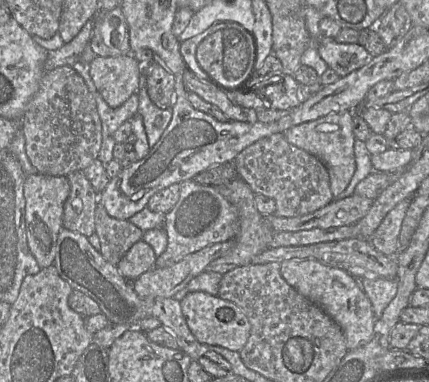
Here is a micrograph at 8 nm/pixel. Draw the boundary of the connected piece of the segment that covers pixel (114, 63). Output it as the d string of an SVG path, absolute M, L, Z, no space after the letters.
M132 54L95 57L89 64L89 73L103 100L115 109L137 93L141 65Z

